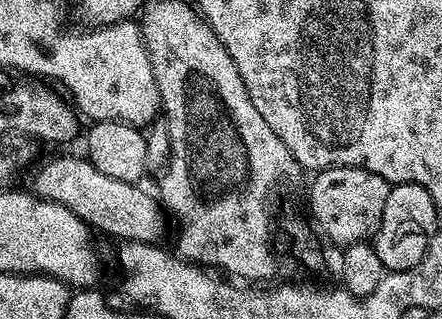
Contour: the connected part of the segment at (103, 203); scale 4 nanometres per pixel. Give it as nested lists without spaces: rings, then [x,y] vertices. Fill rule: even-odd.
[[[57,155],[46,163],[36,164],[37,172],[33,175],[32,194],[40,199],[50,199],[62,203],[75,217],[83,220],[94,232],[102,231],[105,235],[118,235],[121,241],[139,241],[140,243],[157,243],[164,233],[166,216],[156,198],[144,191],[144,186],[115,181],[107,173],[99,173],[88,158],[76,159],[73,155]]]

